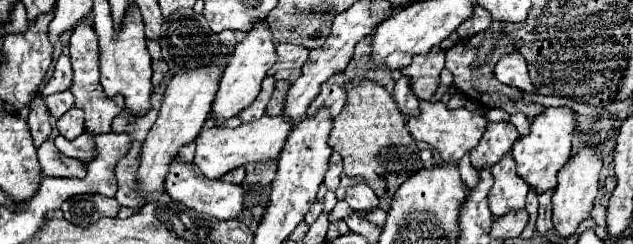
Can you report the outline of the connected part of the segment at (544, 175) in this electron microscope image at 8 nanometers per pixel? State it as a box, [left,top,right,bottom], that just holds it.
[512,106,576,192]

